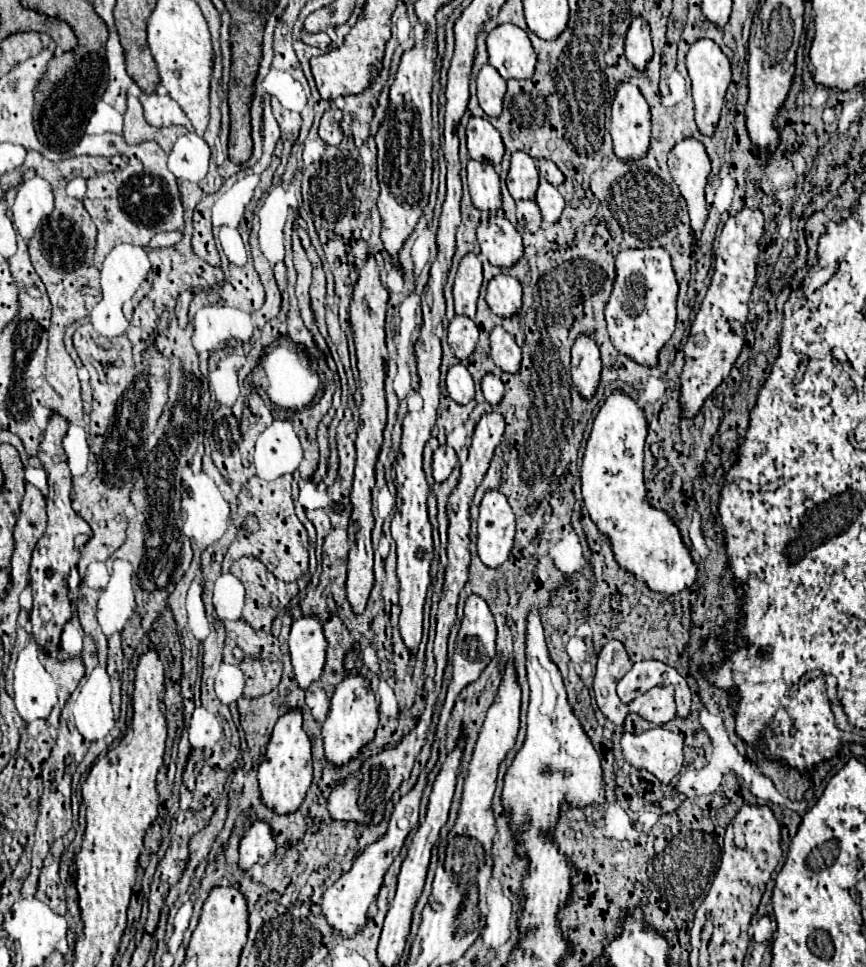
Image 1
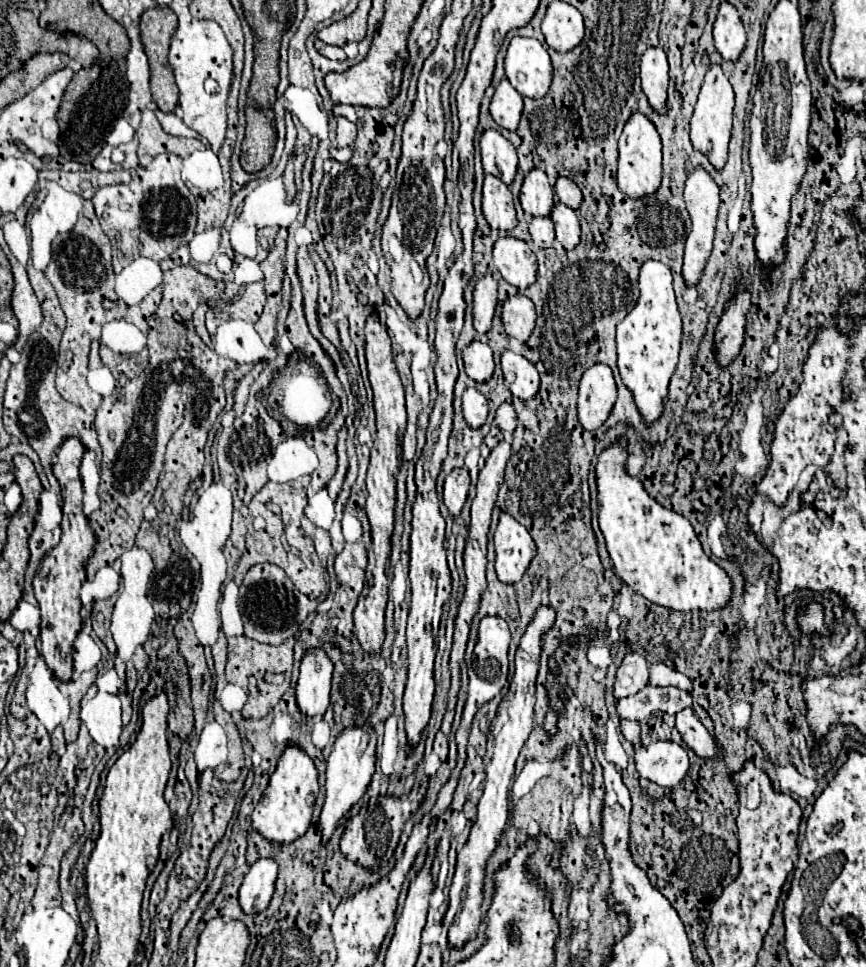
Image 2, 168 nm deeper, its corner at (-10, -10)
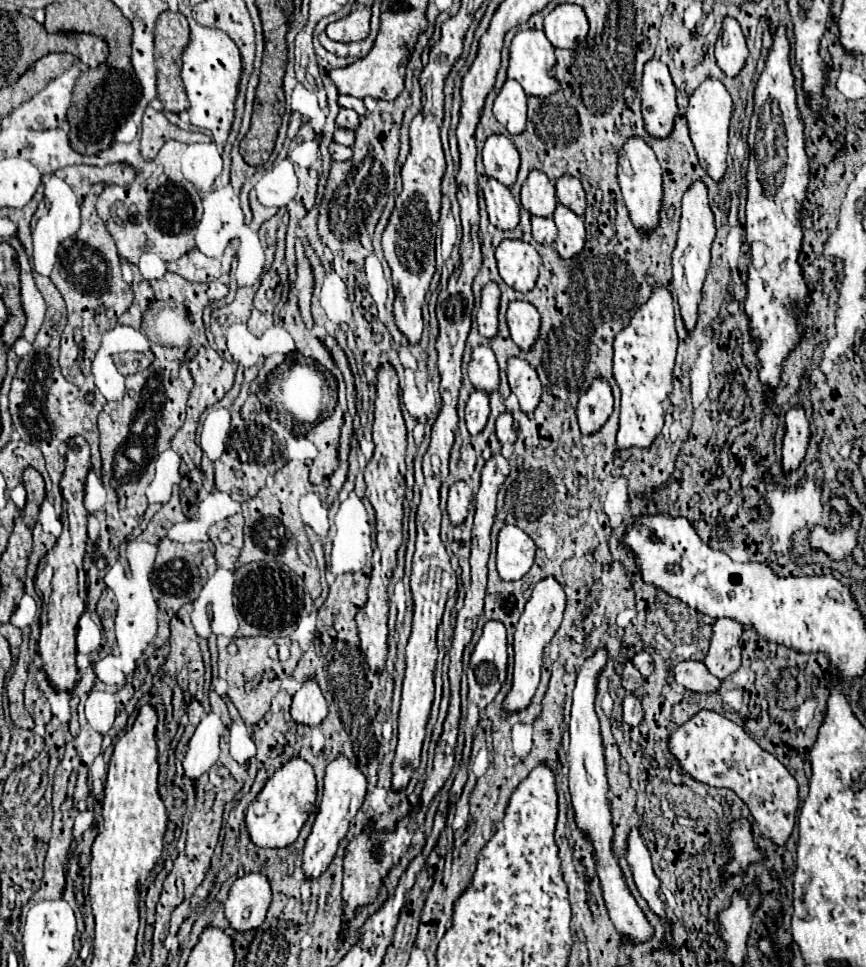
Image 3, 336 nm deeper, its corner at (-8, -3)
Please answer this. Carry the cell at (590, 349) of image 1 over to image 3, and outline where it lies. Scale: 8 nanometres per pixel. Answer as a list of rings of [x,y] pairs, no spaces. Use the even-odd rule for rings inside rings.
[[[596,377],[590,383],[588,391],[578,401],[576,415],[578,415],[580,431],[584,435],[598,431],[612,415],[612,405],[614,405],[614,399],[612,399],[612,389],[608,381],[604,377]]]

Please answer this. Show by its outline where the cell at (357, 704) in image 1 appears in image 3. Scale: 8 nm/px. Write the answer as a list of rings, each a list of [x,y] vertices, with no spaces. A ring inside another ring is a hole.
[[[336,755],[326,765],[322,803],[320,803],[316,821],[312,825],[312,833],[308,835],[306,845],[304,845],[304,873],[306,873],[308,879],[318,877],[322,871],[326,871],[332,857],[336,855],[340,839],[346,835],[350,821],[354,819],[356,811],[360,809],[360,805],[364,801],[364,795],[366,795],[366,777],[364,777],[364,773],[348,757]]]

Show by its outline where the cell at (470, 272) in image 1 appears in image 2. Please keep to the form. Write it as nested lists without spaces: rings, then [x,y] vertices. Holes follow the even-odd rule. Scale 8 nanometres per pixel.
[[[484,276],[474,290],[474,328],[478,334],[486,334],[490,330],[496,304],[498,304],[498,282],[492,276]]]

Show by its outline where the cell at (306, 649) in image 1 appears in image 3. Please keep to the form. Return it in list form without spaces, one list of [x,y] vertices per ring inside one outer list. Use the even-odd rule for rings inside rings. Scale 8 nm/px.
[[[310,677],[302,689],[298,689],[292,697],[292,717],[298,723],[320,725],[328,713],[326,699],[318,687],[318,681]]]

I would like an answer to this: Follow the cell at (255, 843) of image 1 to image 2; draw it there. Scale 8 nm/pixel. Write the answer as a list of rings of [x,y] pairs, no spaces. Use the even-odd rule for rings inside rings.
[[[258,860],[250,866],[238,892],[238,902],[244,914],[256,914],[268,908],[274,894],[276,874],[278,864],[274,860]]]

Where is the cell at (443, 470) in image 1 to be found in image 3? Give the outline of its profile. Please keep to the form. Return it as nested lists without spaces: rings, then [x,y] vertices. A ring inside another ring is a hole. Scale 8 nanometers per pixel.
[[[460,479],[450,487],[448,513],[450,513],[452,525],[458,525],[458,523],[462,523],[466,519],[468,507],[470,507],[470,499],[472,499],[472,489],[466,485],[466,481]]]

